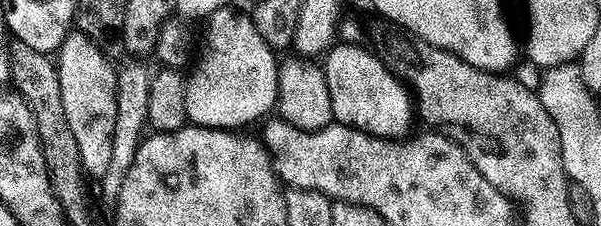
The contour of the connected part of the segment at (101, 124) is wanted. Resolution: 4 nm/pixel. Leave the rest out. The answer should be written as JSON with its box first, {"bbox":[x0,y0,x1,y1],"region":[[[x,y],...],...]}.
{"bbox":[55,29,117,177],"region":[[[73,29],[62,41],[55,60],[58,85],[62,89],[62,109],[66,109],[70,133],[74,133],[74,141],[78,141],[80,165],[89,176],[94,177],[101,177],[109,168],[110,153],[114,150],[116,121],[117,68],[112,67],[100,46],[97,40],[83,31]]]}

